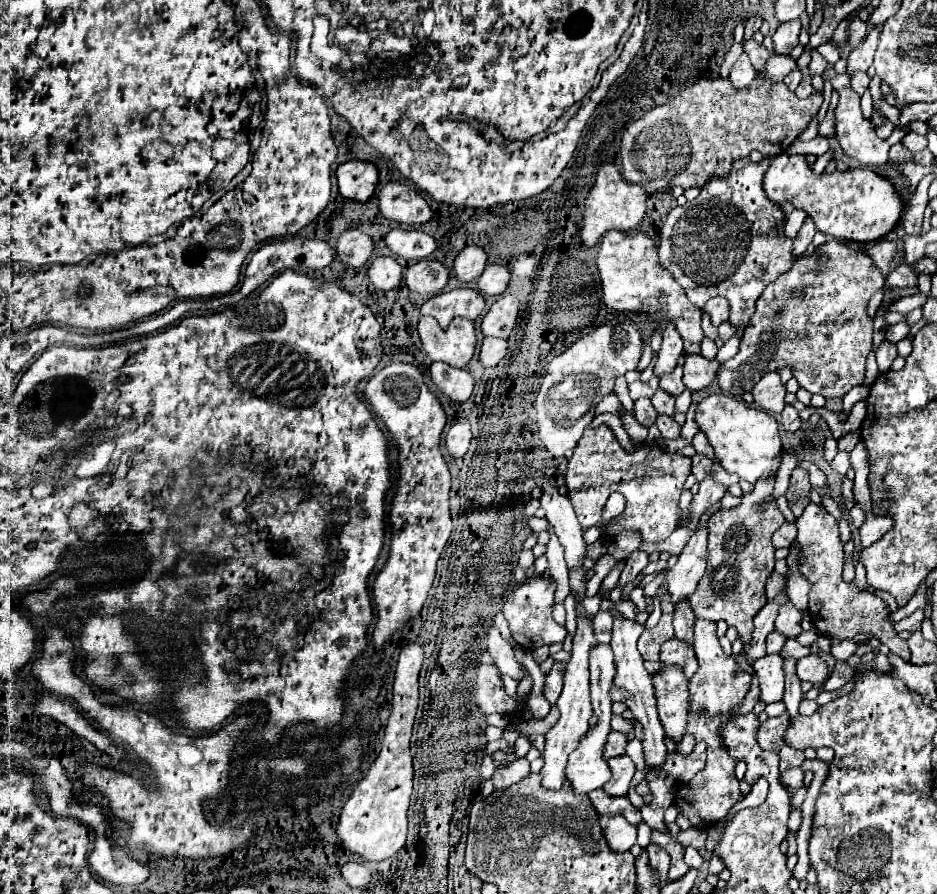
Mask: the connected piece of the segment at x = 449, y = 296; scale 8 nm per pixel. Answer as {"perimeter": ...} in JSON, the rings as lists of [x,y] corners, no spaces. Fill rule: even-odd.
{"perimeter":[[[452,289],[430,297],[422,307],[422,315],[432,315],[442,327],[446,327],[454,317],[476,319],[484,313],[486,301],[476,289]]]}

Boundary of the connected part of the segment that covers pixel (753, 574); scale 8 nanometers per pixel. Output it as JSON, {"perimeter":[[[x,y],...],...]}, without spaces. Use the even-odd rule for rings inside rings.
{"perimeter":[[[760,479],[752,493],[742,495],[742,503],[734,509],[728,511],[716,511],[710,521],[708,521],[708,565],[704,577],[698,581],[698,587],[694,595],[690,597],[690,605],[700,619],[708,621],[720,621],[724,619],[730,627],[736,627],[741,636],[744,646],[751,640],[754,630],[753,619],[756,611],[766,603],[766,593],[764,593],[764,583],[770,577],[774,569],[774,547],[770,543],[772,533],[786,521],[784,515],[776,507],[776,499],[772,497],[774,491],[774,479]]]}

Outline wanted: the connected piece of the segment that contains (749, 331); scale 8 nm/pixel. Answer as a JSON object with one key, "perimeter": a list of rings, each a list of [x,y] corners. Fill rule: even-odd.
{"perimeter":[[[832,239],[814,249],[812,255],[796,259],[794,267],[772,281],[756,301],[756,313],[744,329],[740,351],[728,359],[718,371],[718,383],[724,393],[740,397],[750,391],[756,381],[768,371],[790,367],[800,387],[810,393],[820,393],[826,399],[844,397],[854,385],[864,383],[866,357],[872,349],[874,319],[868,315],[870,297],[884,287],[884,277],[874,261],[860,249],[848,247],[844,241]]]}

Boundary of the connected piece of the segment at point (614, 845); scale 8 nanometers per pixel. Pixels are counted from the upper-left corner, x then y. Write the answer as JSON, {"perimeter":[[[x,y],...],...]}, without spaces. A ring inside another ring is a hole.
{"perimeter":[[[622,815],[600,817],[600,827],[610,849],[616,853],[624,853],[636,843],[636,827],[628,823]]]}

